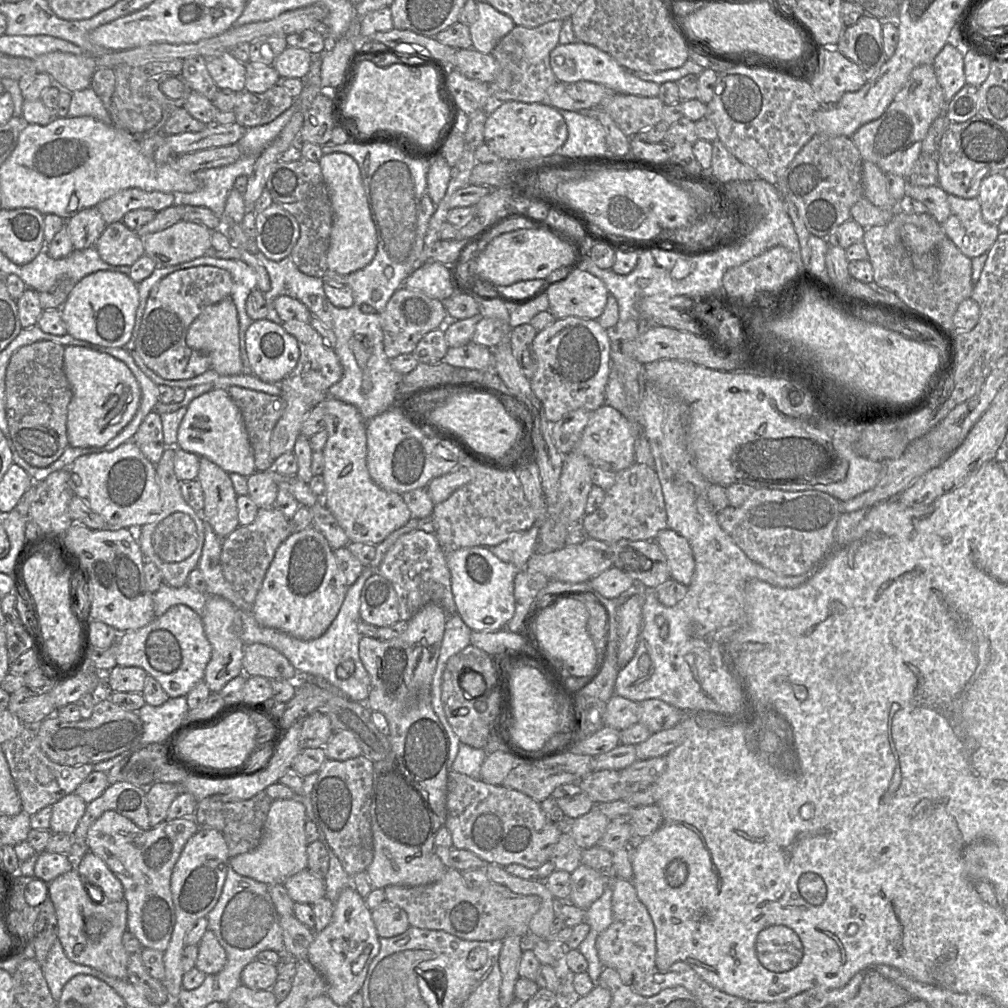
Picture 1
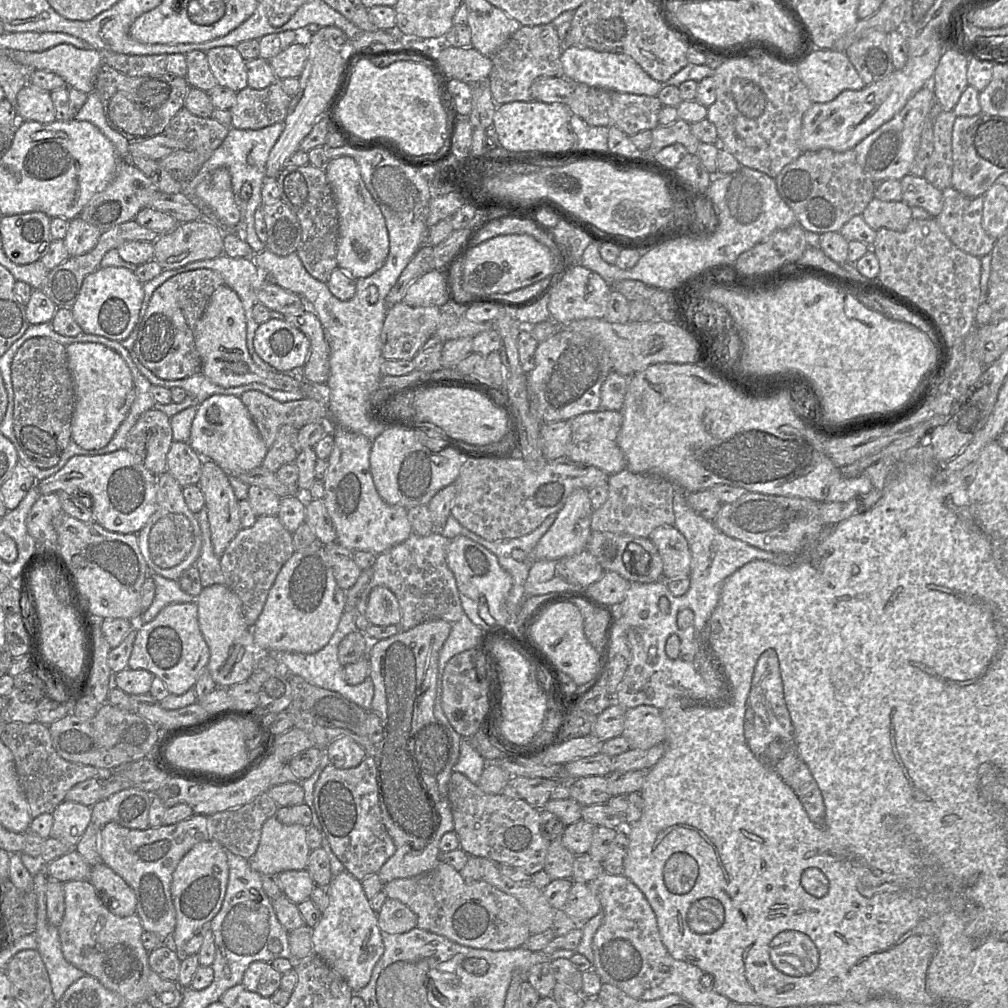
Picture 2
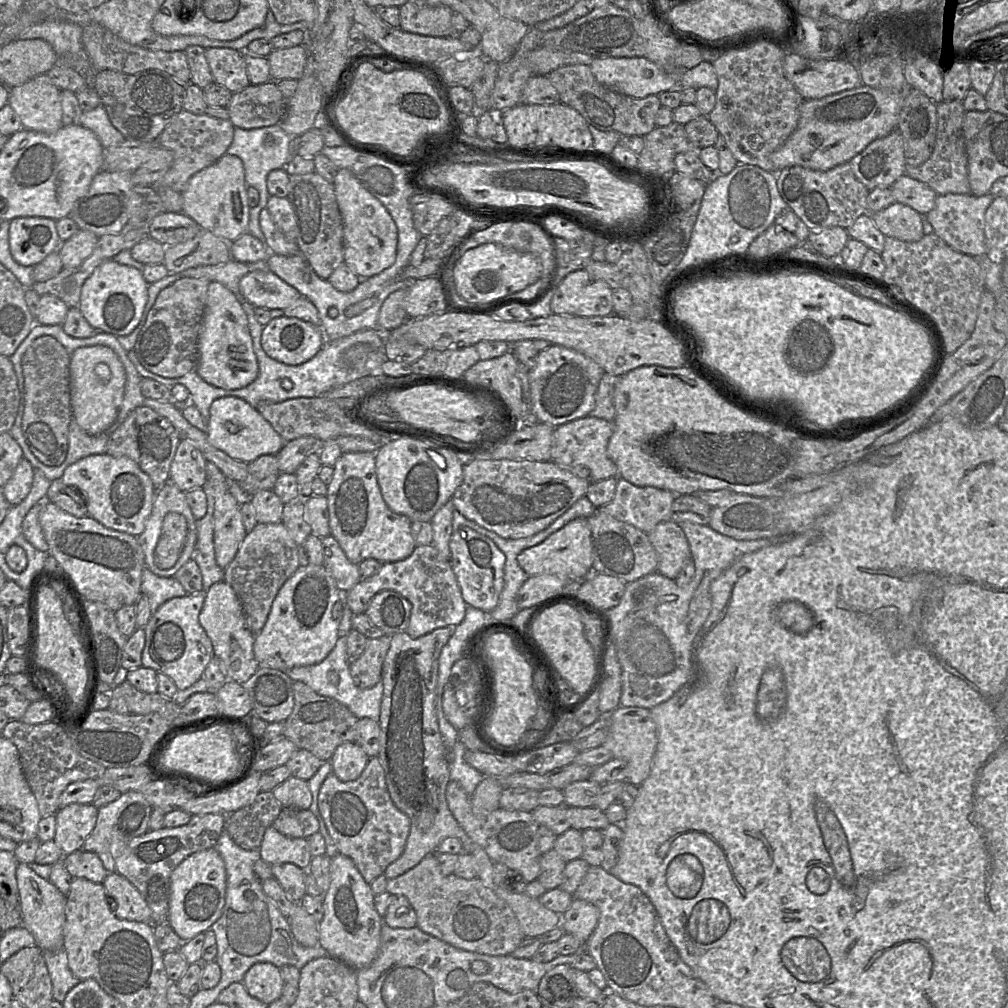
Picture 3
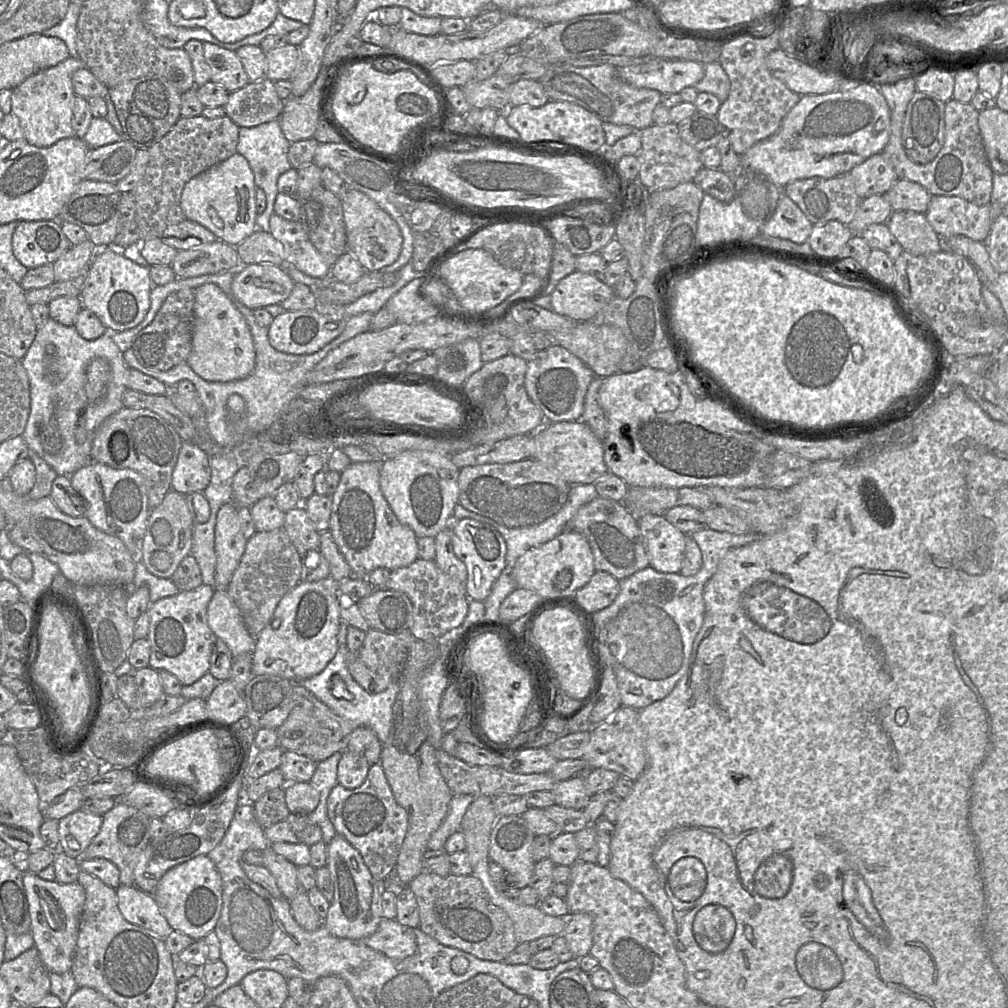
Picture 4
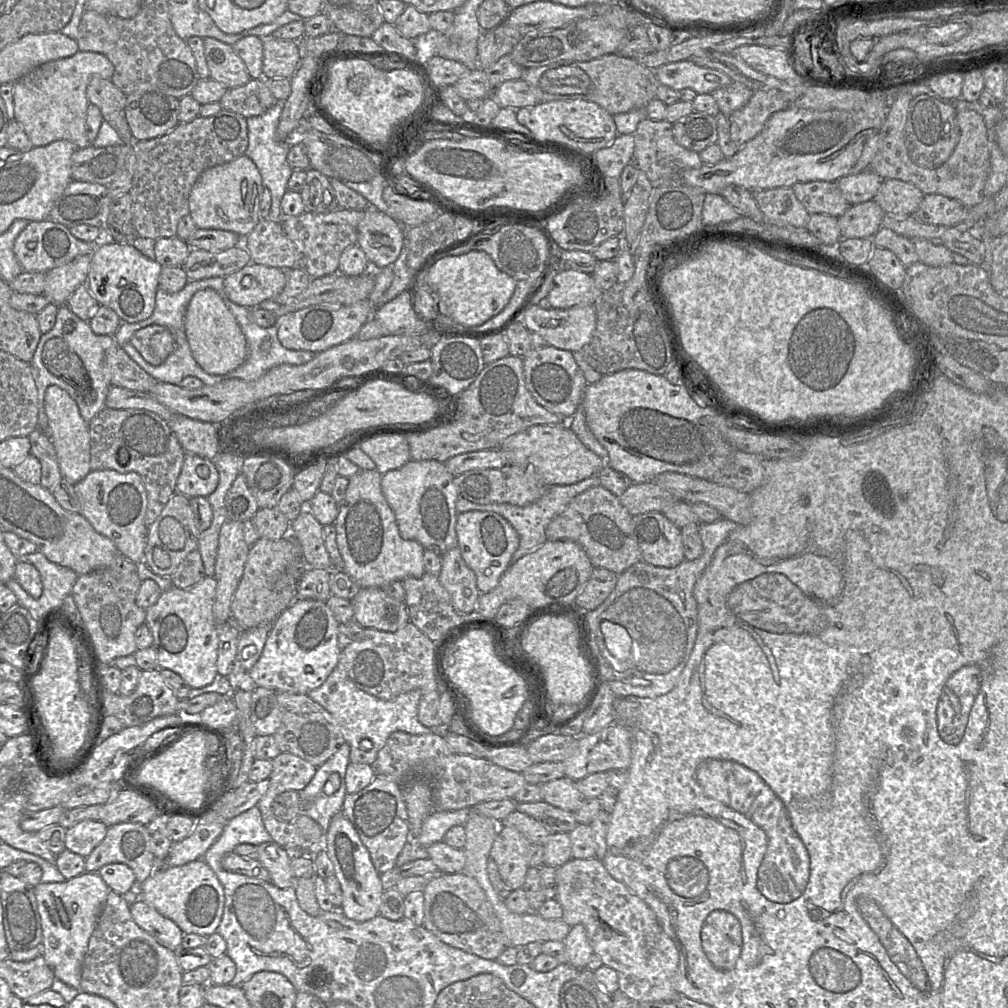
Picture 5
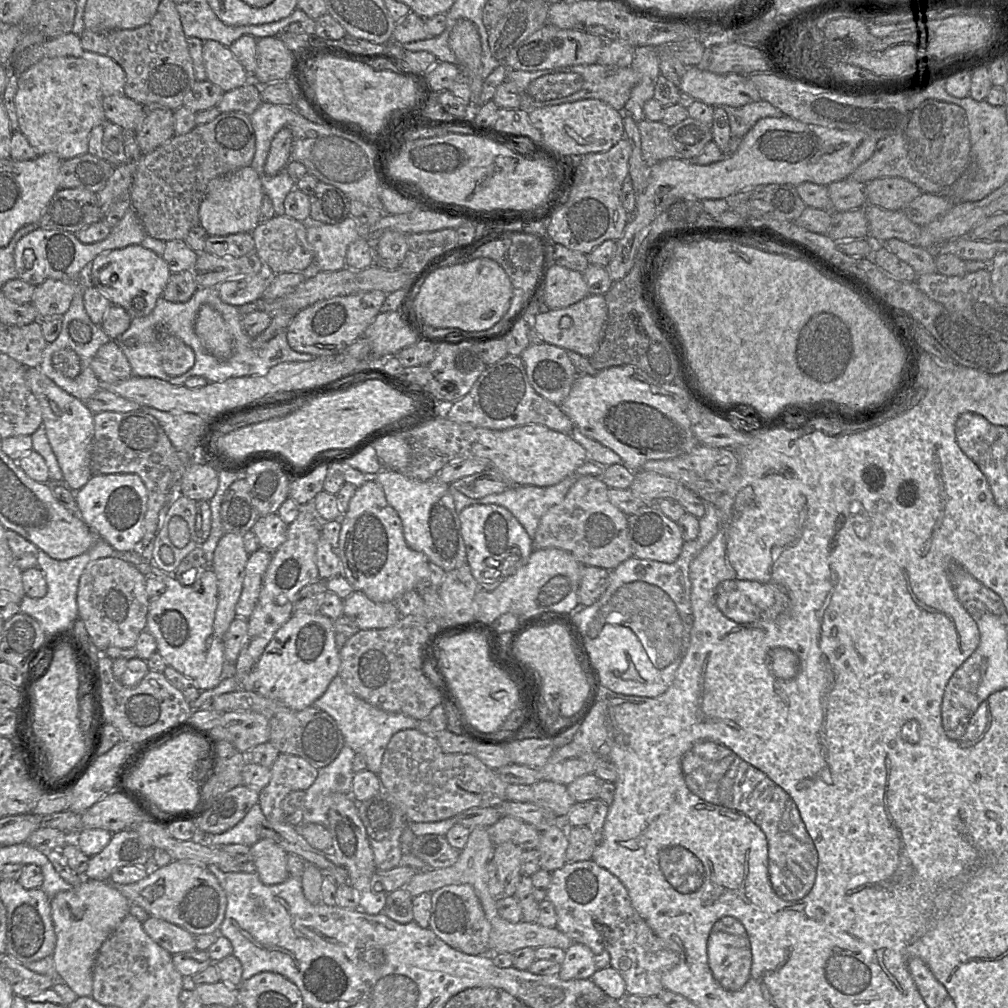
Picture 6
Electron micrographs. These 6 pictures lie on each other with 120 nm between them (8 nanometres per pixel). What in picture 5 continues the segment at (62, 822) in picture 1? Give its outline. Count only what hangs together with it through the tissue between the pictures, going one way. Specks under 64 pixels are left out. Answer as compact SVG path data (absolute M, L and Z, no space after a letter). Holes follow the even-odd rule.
M83 820L66 829L65 847L84 858L105 838L108 827L100 820Z

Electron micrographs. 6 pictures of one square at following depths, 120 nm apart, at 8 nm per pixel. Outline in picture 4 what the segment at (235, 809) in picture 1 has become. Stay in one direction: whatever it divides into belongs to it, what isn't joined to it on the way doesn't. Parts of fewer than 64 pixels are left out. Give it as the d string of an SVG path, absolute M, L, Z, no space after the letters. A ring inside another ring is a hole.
M284 788L263 794L252 805L255 818L263 829L284 820L290 814L285 802Z

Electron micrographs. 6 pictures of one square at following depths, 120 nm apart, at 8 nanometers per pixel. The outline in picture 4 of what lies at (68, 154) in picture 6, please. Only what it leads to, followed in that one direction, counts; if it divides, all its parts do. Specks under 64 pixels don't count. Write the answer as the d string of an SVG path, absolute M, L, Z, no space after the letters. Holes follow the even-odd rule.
M69 57L56 66L36 72L12 90L11 113L19 119L24 139L29 144L39 148L49 147L60 139L76 136L72 126L76 96L72 75L85 67L80 58Z

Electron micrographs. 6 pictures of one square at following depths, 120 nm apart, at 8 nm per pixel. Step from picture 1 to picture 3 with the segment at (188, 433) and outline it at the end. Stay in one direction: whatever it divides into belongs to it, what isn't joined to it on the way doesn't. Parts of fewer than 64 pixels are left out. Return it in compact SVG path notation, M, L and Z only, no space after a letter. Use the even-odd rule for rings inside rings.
M224 396L212 402L206 434L212 446L245 463L262 455L276 455L287 443L254 407L234 396Z

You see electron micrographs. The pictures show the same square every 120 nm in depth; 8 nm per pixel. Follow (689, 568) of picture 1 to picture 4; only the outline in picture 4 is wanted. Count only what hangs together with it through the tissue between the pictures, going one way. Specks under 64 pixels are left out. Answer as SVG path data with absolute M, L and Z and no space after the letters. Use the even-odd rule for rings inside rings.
M644 515L637 519L649 565L662 573L680 573L686 547L686 534L666 520L664 515Z

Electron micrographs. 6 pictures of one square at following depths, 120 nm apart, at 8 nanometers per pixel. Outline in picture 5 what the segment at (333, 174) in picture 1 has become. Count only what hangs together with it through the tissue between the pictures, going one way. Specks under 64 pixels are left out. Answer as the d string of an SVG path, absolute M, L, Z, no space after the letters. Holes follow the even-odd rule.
M369 206L357 227L357 243L371 264L371 269L383 269L393 264L404 244L404 226L391 216Z

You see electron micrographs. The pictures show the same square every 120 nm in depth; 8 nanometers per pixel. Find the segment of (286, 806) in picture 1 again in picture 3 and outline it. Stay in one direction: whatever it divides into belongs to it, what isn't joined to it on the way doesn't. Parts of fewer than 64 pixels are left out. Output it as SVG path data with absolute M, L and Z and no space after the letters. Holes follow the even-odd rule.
M272 826L265 830L259 851L260 859L270 865L292 863L305 871L312 858L307 839L287 837Z

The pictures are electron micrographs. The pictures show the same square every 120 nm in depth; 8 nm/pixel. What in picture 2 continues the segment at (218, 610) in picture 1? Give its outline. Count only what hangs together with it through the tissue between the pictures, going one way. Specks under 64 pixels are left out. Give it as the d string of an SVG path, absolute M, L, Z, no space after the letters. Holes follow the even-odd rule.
M213 584L202 589L196 597L196 603L200 631L210 650L206 668L217 687L229 688L247 681L256 669L262 651L254 643L252 627L245 621L241 600L226 585Z

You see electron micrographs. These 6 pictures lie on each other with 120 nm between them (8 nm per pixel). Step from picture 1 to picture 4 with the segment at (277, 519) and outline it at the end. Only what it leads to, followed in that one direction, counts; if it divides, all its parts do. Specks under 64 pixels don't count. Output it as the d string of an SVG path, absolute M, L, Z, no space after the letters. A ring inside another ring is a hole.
M283 528L256 531L247 542L227 592L239 608L251 636L257 637L271 621L280 600L300 581L302 556Z

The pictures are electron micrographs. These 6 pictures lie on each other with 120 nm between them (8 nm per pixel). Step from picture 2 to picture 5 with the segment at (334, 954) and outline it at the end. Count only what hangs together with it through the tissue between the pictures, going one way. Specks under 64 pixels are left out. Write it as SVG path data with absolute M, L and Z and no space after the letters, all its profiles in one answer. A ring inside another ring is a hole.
M336 814L325 833L325 851L333 863L334 875L342 891L340 910L352 920L365 922L379 914L384 892L380 874L376 871L368 849L362 843L352 823L342 814Z

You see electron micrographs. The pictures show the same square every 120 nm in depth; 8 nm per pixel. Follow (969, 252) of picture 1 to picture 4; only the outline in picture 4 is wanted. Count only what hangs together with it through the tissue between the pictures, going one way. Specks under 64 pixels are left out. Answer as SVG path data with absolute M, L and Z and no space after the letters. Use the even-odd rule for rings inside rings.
M932 195L925 216L941 239L964 235L985 242L991 227L991 203L977 205L958 196Z

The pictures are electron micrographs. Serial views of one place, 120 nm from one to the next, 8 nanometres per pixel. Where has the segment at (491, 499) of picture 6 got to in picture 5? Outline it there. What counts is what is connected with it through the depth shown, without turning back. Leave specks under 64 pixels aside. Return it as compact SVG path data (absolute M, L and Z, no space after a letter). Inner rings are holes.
M596 474L575 484L548 486L539 499L525 506L516 506L507 503L476 504L459 496L456 501L456 511L457 513L463 513L472 510L490 511L495 512L505 518L517 531L519 536L519 547L511 558L512 564L518 561L524 555L529 554L537 548L541 547L547 541L545 533L546 527L556 516L565 510L568 504L577 495L599 485L600 479L598 474Z

